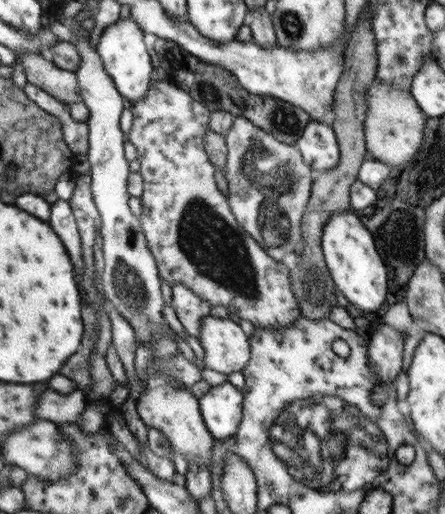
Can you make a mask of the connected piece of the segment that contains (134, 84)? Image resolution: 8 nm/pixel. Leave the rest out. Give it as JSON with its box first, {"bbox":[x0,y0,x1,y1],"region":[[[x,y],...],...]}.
{"bbox":[96,17,155,102],"region":[[[133,17],[119,18],[104,28],[96,46],[96,52],[101,57],[103,66],[114,80],[121,96],[133,102],[139,102],[147,96],[152,81],[155,79],[153,62],[145,47],[144,36],[143,29]]]}

